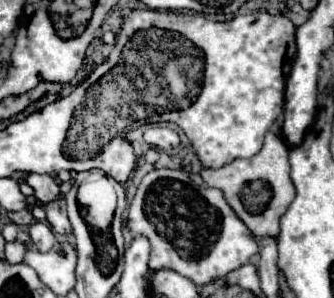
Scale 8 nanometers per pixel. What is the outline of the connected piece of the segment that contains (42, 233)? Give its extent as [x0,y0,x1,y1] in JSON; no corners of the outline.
[29,221,57,251]

